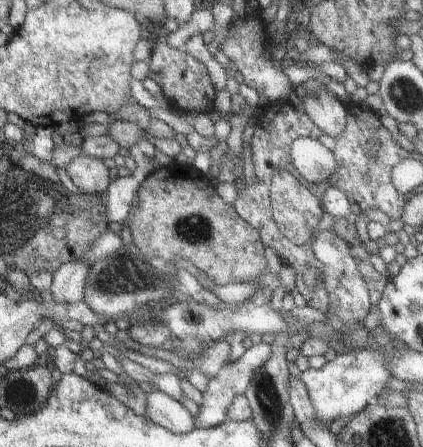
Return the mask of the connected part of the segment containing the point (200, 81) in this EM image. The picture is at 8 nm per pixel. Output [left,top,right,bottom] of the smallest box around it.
[146,38,216,111]

